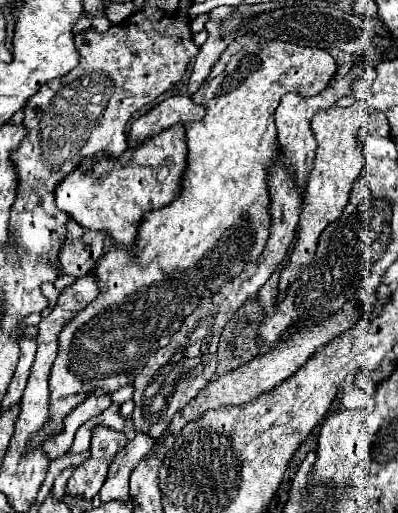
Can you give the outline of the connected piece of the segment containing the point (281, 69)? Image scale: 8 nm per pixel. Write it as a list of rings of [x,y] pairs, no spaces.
[[[237,36],[227,48],[225,52],[219,56],[219,60],[215,62],[215,66],[211,68],[209,76],[205,78],[205,82],[201,84],[201,88],[193,94],[195,104],[205,104],[207,106],[207,116],[199,122],[193,124],[185,124],[185,142],[187,142],[187,166],[181,178],[181,194],[167,206],[151,210],[143,216],[143,220],[139,222],[137,234],[135,234],[135,244],[131,248],[131,252],[121,246],[121,244],[111,244],[111,248],[97,260],[93,272],[97,278],[97,286],[99,286],[99,294],[97,298],[83,310],[79,312],[79,318],[71,320],[71,324],[67,324],[67,328],[63,328],[57,336],[59,342],[59,356],[53,362],[51,368],[51,376],[49,376],[49,418],[43,424],[43,428],[33,434],[29,438],[29,448],[37,448],[41,444],[45,444],[49,438],[53,438],[55,434],[59,434],[63,430],[63,420],[65,416],[69,416],[73,412],[73,408],[77,404],[81,404],[89,394],[113,394],[115,390],[131,384],[135,380],[135,376],[143,370],[143,366],[147,364],[149,356],[153,356],[159,348],[165,348],[171,340],[171,336],[179,330],[179,326],[183,324],[183,320],[197,308],[199,300],[205,296],[211,296],[211,292],[219,292],[219,288],[231,280],[231,276],[239,276],[239,272],[243,272],[247,262],[255,262],[259,258],[259,254],[263,252],[263,246],[267,244],[267,180],[263,180],[263,164],[267,164],[267,160],[271,160],[271,156],[275,156],[275,148],[277,148],[277,132],[275,132],[275,108],[281,100],[283,94],[287,92],[299,92],[301,96],[315,96],[319,94],[329,80],[333,78],[333,74],[337,72],[337,64],[335,60],[319,48],[301,48],[297,44],[289,44],[289,42],[281,42],[281,40],[265,40],[263,36]]]

